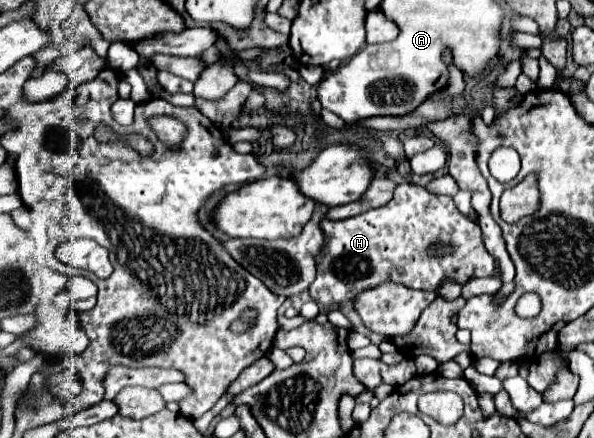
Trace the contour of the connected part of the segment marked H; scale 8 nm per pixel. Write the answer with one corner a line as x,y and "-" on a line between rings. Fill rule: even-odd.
409,182
397,184
395,196
389,204
375,208
375,210
369,210
365,214
347,218
347,220
339,220
339,222
323,220
319,226
321,226
321,232
325,236
325,242
315,256
317,278
309,286
309,292
311,292
311,298
315,302
321,302
325,306
339,304
343,300
351,300
361,290
375,286
377,282
383,282
383,280
401,282
401,284
415,288
415,290
437,290
443,278
453,278
459,284
465,284
471,278
491,276
495,270
495,260
491,258
491,254
483,246
481,228
475,222
467,220
455,208
451,196
433,196
419,184
409,184
-
433,244
445,244
449,248
449,252
431,256
429,248
-
327,258
331,258
329,268
325,266

